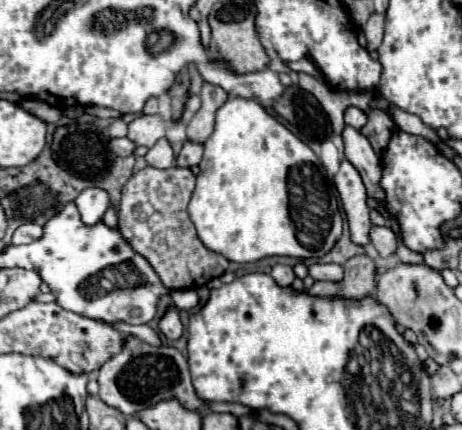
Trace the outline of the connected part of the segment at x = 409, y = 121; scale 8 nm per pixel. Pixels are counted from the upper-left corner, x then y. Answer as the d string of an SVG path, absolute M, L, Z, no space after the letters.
M391 106L391 114L393 114L393 122L395 122L403 132L423 136L425 140L429 140L429 142L433 142L433 144L441 142L441 138L437 136L437 132L435 132L431 126L423 124L423 122L421 122L421 118L417 118L415 114L403 112L403 110L401 110L401 108L397 108L397 106Z

